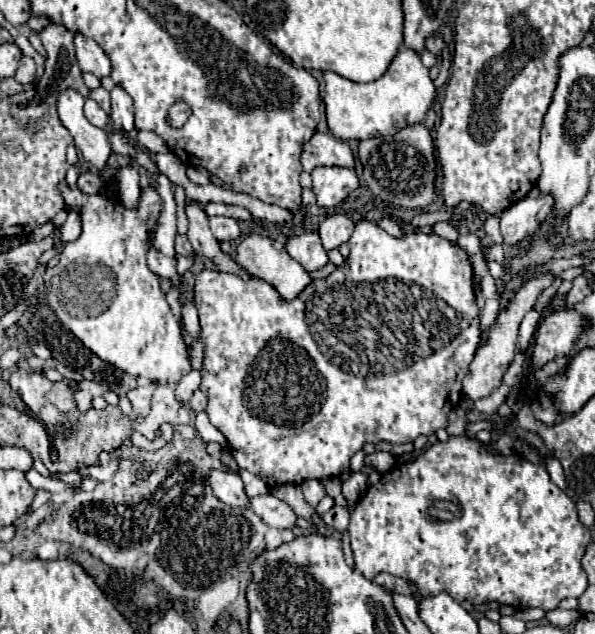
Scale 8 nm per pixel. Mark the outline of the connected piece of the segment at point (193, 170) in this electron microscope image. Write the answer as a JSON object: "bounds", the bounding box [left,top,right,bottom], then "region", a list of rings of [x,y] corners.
{"bounds":[186,166,210,184],"region":[[[190,166],[186,170],[186,176],[194,182],[194,184],[208,184],[210,182],[210,174],[206,172],[206,168],[202,166]]]}

